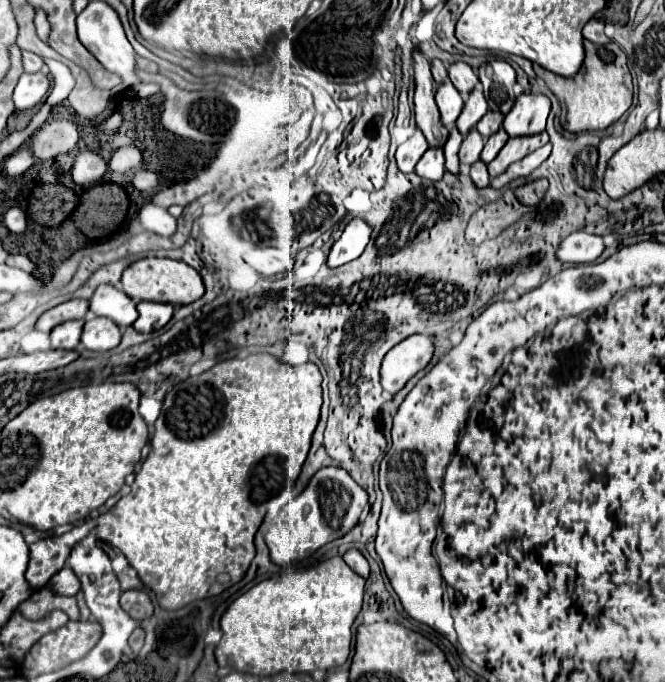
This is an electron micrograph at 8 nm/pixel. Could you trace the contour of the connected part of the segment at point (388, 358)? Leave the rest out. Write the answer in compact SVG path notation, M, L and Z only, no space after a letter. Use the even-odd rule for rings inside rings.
M409 335L397 343L383 359L381 385L389 393L397 393L403 385L421 369L425 369L433 357L433 341L427 335Z

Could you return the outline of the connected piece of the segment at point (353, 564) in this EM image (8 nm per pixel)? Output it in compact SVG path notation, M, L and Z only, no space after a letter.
M349 549L349 551L343 555L343 559L347 561L347 565L349 565L357 575L361 575L361 577L367 577L367 575L369 575L369 563L367 563L367 559L361 555L359 549Z

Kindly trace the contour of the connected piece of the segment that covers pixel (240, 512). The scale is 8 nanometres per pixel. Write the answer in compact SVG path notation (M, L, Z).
M257 353L257 355L249 355L245 359L225 359L221 363L217 363L215 367L211 367L209 371L201 373L201 375L195 375L195 377L189 377L181 383L177 383L163 399L163 409L161 409L161 415L159 419L155 421L155 433L153 433L153 439L151 439L151 453L147 455L147 459L143 461L141 469L135 473L135 481L131 485L131 493L129 495L123 495L107 513L99 515L95 521L89 519L85 521L83 525L79 527L73 527L69 533L65 535L59 535L59 537L47 537L47 539L41 539L33 545L29 545L29 551L31 551L31 557L29 557L29 567L27 567L27 573L25 573L25 579L27 583L33 587L33 589L39 589L43 587L57 571L63 569L71 549L81 541L85 539L87 535L93 535L95 539L101 539L101 541L107 541L111 543L113 547L117 547L129 561L129 565L137 571L139 579L143 581L145 587L149 587L159 605L163 609L181 609L185 605L189 605L191 601L195 599L205 599L205 597L213 597L213 595L219 595L221 591L225 591L227 587L231 587L233 583L241 581L241 577L245 575L245 571L249 569L253 557L255 557L255 545L253 545L253 537L259 529L259 525L263 523L263 517L265 517L265 503L269 499L273 499L275 495L279 495L283 491L283 487L287 485L293 485L299 477L299 471L301 471L301 465L307 457L307 451L311 447L311 437L313 437L313 431L317 427L317 421L319 421L319 409L321 409L321 373L319 373L319 367L315 363L305 363L305 365L287 365L283 361L279 361L277 357L269 355L269 353Z

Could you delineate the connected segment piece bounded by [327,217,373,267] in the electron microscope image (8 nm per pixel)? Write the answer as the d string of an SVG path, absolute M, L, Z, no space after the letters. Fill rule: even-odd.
M359 217L349 221L343 235L339 237L339 241L335 241L335 245L331 247L327 265L329 267L339 267L343 263L349 263L349 261L357 259L365 251L367 243L371 239L371 233L373 233L373 227L369 227L367 221L363 221Z

